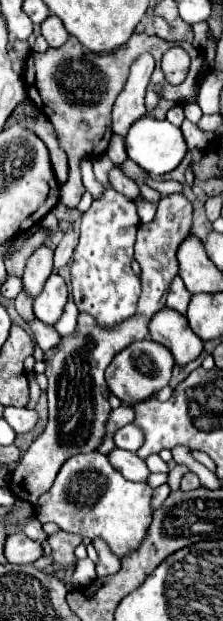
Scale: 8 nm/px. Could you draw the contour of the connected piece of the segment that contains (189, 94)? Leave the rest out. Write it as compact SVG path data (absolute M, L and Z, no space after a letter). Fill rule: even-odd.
M133 34L129 42L123 44L121 48L113 52L95 54L85 50L75 36L69 36L69 40L61 48L49 48L43 54L31 52L27 58L27 68L23 74L27 96L33 102L33 106L37 106L51 120L59 140L59 148L69 156L69 178L59 190L61 192L59 200L69 208L77 208L85 192L85 186L81 182L81 172L79 172L79 160L85 154L103 154L107 150L109 138L111 138L111 106L117 94L123 90L131 64L145 50L151 52L157 60L157 68L153 72L153 86L161 84L165 88L165 100L193 100L195 84L199 82L199 72L203 66L203 54L197 48L193 48L193 44L189 42L165 42L151 34ZM173 46L185 48L191 56L189 74L179 86L171 86L161 72L161 56ZM75 98L89 98L93 102L77 102Z

